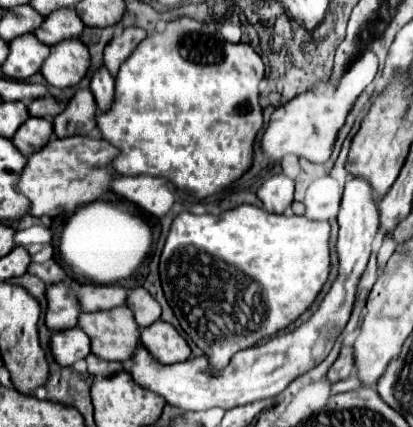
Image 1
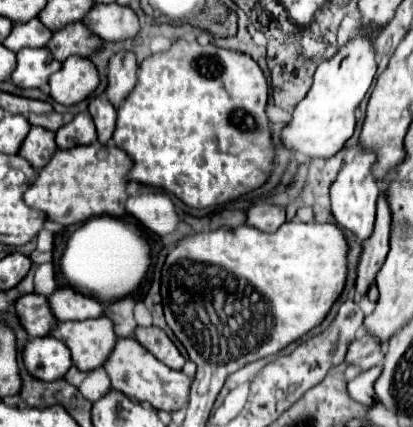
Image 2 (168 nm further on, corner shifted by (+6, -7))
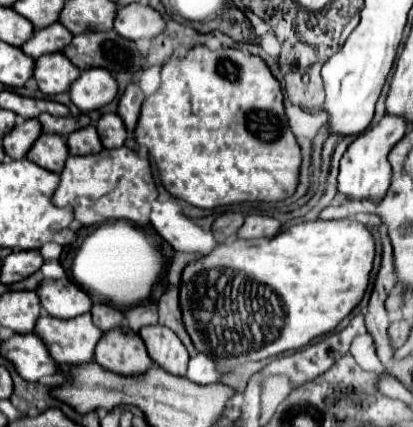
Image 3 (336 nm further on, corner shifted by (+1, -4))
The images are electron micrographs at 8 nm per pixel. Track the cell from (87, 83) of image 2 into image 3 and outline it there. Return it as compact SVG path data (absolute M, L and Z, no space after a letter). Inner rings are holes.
M91 67L81 71L81 75L69 87L71 101L83 113L107 105L109 101L113 101L115 95L117 95L117 83L113 75L103 67Z

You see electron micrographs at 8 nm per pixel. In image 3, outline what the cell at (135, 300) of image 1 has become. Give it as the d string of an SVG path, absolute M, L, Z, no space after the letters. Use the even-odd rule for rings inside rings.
M97 303L97 305L93 305L91 315L95 317L95 325L101 325L103 331L117 329L117 327L121 327L123 321L125 321L123 311L119 311L119 309L113 307L113 305L107 305L107 303Z

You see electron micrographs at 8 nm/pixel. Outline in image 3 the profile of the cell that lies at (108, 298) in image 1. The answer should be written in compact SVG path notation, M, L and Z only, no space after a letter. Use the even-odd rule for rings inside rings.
M67 277L57 281L43 281L37 289L41 305L47 313L59 319L71 319L89 313L93 303L85 291L81 291Z

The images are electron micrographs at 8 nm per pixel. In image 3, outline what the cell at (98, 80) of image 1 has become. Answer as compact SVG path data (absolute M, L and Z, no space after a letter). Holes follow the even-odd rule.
M117 113L101 115L101 119L97 121L97 133L99 133L105 149L121 147L127 137L127 129L123 125L123 119Z

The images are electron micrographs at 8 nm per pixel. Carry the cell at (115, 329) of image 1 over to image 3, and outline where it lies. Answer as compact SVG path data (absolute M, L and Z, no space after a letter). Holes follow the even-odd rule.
M91 313L73 317L73 319L57 319L51 315L41 315L39 325L35 325L35 331L39 333L39 337L43 337L43 341L47 341L47 347L51 349L51 357L55 357L55 361L59 361L59 365L63 365L63 363L81 365L81 363L93 361L95 345L105 335L105 331L101 331L93 323Z

